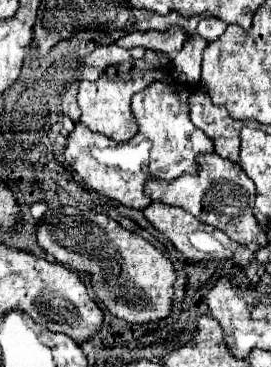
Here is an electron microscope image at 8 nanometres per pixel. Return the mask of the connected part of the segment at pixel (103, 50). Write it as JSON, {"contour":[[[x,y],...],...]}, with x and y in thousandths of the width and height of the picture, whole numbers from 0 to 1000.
{"contour":[[[421,114],[406,120],[369,120],[354,125],[310,163],[310,180],[303,180],[303,202],[295,202],[295,218],[332,218],[332,223],[354,223],[369,213],[369,202],[413,180],[413,174],[450,174],[458,163],[480,163],[480,142],[428,125]]]}

